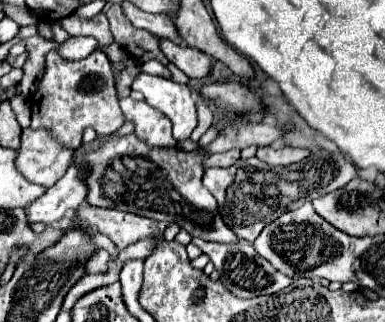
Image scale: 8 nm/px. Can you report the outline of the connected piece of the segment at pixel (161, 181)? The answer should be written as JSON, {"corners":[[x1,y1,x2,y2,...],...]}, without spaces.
{"corners":[[128,134,122,138,106,138,100,150,80,156,76,164,90,168,90,176,86,180,90,184,90,192,86,196,88,204,118,208,166,224,176,222,192,236,204,240,222,244,238,242,238,236,224,224,214,196,202,184,204,170,198,152,184,152,176,146,148,146,134,134]]}

